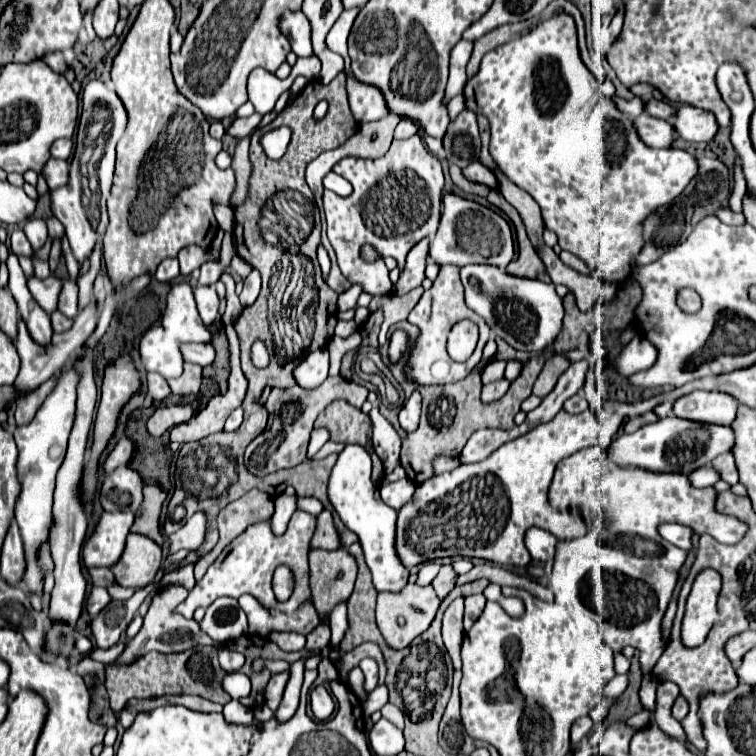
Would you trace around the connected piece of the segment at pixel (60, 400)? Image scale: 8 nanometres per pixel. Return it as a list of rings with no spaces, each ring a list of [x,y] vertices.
[[[67,370],[59,376],[59,382],[55,390],[47,396],[43,406],[37,410],[35,418],[27,426],[19,426],[15,434],[15,442],[19,448],[19,480],[21,480],[21,496],[15,506],[15,518],[21,528],[23,544],[25,544],[25,556],[27,556],[27,572],[23,578],[23,586],[27,592],[51,592],[55,579],[53,574],[45,574],[37,562],[37,548],[47,538],[49,526],[51,526],[51,508],[53,508],[53,486],[57,470],[65,458],[69,430],[73,426],[75,418],[75,402],[77,402],[77,384],[80,375],[75,370]]]

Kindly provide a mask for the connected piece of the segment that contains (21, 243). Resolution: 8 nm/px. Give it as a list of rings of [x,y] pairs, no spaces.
[[[13,230],[11,234],[11,250],[17,254],[17,256],[25,256],[25,258],[31,258],[33,256],[33,246],[29,244],[27,236],[23,234],[23,230]]]

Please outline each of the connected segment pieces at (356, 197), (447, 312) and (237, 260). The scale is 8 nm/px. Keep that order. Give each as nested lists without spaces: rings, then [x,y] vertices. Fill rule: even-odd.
[[[415,134],[409,140],[393,140],[389,152],[377,160],[343,158],[333,166],[333,172],[353,186],[353,194],[347,198],[327,189],[323,193],[327,236],[337,254],[337,264],[351,284],[363,284],[363,290],[373,296],[389,294],[393,284],[389,274],[383,274],[383,260],[367,264],[361,260],[359,250],[363,244],[373,244],[381,256],[395,258],[397,268],[403,270],[409,250],[437,230],[443,194],[441,164]]]
[[[443,266],[439,276],[435,278],[431,290],[427,290],[421,300],[417,302],[417,306],[411,310],[409,314],[409,322],[419,326],[421,330],[421,336],[419,340],[413,342],[413,350],[411,350],[411,360],[409,364],[405,366],[405,372],[407,376],[415,382],[415,384],[449,384],[449,382],[459,382],[463,380],[481,360],[481,352],[483,352],[483,346],[485,342],[489,340],[489,324],[479,316],[479,314],[473,314],[473,310],[469,310],[465,306],[465,300],[463,300],[463,286],[461,286],[461,280],[459,280],[459,268],[457,266]],[[463,318],[469,318],[473,320],[477,326],[479,326],[479,344],[477,344],[477,350],[473,352],[473,358],[469,358],[467,362],[459,364],[459,362],[453,362],[449,356],[447,356],[447,350],[445,350],[445,342],[447,342],[447,334],[451,330],[451,326]]]
[[[233,256],[233,260],[231,260],[231,268],[241,276],[241,278],[247,278],[249,274],[251,274],[251,270],[253,270],[253,266],[249,266],[249,262],[245,262],[241,256]]]

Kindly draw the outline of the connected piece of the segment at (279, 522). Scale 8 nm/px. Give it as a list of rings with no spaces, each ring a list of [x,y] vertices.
[[[297,496],[291,498],[275,498],[275,514],[273,514],[273,532],[275,534],[283,534],[287,528],[287,522],[291,518],[291,514],[297,510]]]

